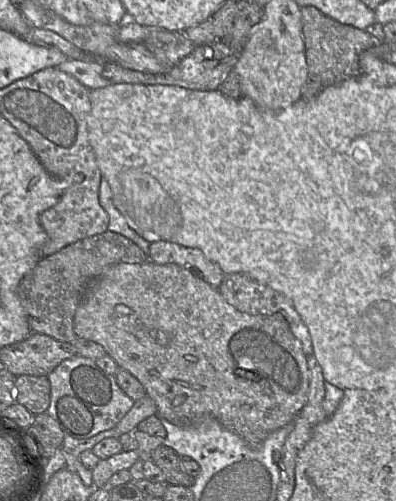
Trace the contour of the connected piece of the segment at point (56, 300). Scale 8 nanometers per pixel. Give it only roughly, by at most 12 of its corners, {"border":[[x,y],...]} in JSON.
{"border":[[109,230],[42,257],[18,295],[32,333],[72,342],[87,284],[148,256]]}

